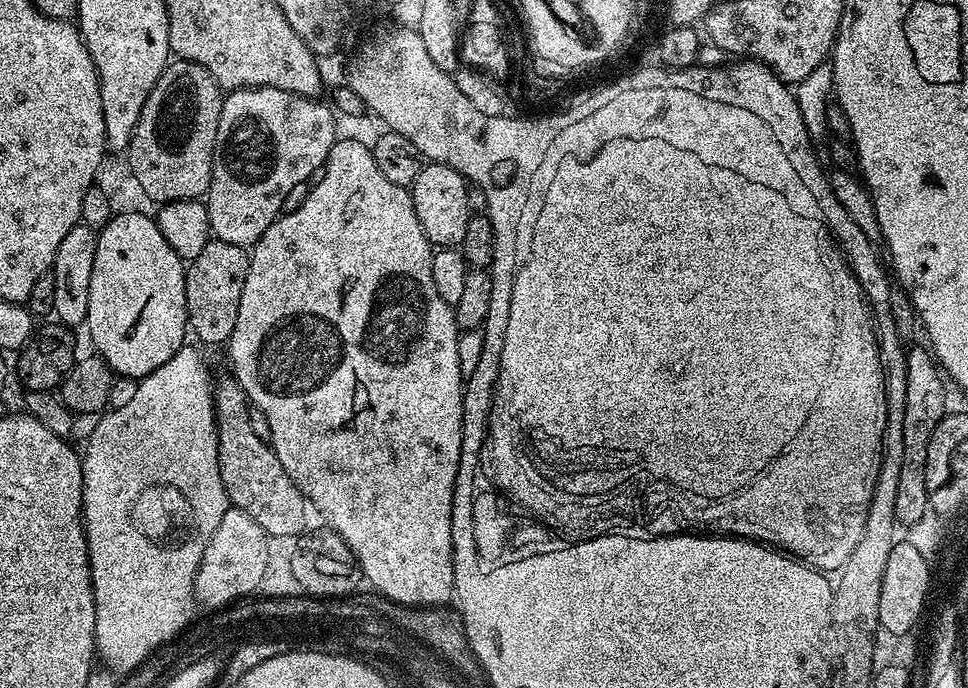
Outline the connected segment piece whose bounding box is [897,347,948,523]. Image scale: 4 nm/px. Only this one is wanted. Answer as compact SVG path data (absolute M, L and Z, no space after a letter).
M909 347L906 352L904 422L908 425L908 458L912 460L912 465L905 471L901 481L902 491L897 496L897 512L899 512L901 520L907 520L908 523L922 522L929 508L926 480L920 474L926 466L924 445L927 443L928 433L943 419L948 408L946 407L948 400L944 397L944 384L946 385L946 380L942 375L942 369L936 363L931 351L927 347L912 349Z

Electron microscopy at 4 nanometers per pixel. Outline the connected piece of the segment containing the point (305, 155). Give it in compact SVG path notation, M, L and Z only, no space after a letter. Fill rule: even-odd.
M238 88L229 91L223 102L212 163L212 181L206 193L208 217L215 239L252 246L281 215L288 195L299 184L307 185L323 169L338 139L337 117L329 105L328 109L326 105L319 104L319 99L277 88Z

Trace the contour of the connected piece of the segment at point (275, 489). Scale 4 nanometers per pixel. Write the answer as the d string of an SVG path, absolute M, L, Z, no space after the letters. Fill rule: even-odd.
M235 378L217 379L214 399L220 446L219 464L229 503L249 514L266 534L274 537L290 536L293 539L299 537L306 530L307 500L286 474L269 441L254 428L248 395Z

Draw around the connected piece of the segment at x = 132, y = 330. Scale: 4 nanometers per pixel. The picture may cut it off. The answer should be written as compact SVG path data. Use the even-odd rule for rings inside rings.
M124 212L113 215L112 221L102 229L99 229L96 237L96 249L94 250L94 270L90 274L90 306L88 307L88 318L86 321L86 329L92 335L92 344L99 357L105 361L120 378L143 378L149 376L154 370L158 370L158 366L162 366L162 362L166 362L180 348L185 347L186 340L184 335L189 335L188 326L188 307L186 306L186 264L181 260L170 246L170 242L166 242L166 238L162 238L162 230L158 230L155 219L151 215L143 216L140 212Z

